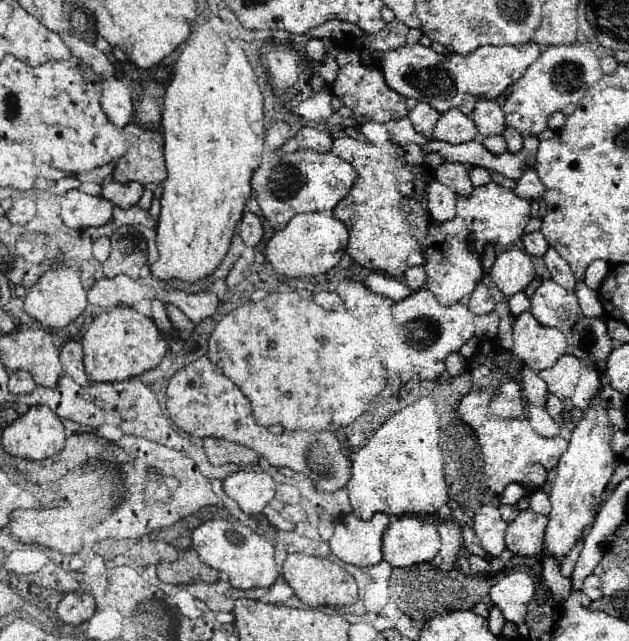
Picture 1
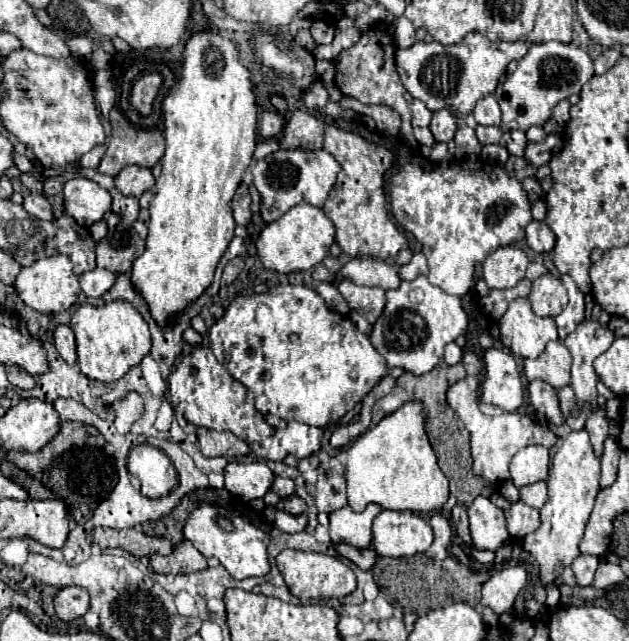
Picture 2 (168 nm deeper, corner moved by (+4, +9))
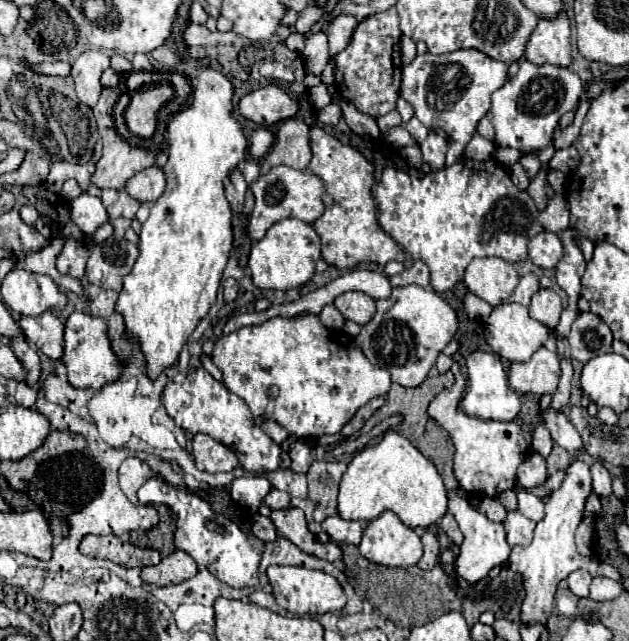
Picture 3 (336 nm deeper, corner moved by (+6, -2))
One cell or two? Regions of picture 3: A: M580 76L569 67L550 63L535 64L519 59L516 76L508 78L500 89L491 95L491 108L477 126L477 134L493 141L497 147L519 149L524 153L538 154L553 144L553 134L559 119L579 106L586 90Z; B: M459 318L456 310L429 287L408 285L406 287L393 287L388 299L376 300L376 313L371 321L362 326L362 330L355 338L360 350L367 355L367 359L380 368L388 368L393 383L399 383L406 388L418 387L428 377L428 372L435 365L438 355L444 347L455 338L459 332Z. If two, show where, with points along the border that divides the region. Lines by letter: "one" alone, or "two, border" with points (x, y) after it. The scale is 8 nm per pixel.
A: two, border (490, 111), (494, 130), (493, 140)
B: one

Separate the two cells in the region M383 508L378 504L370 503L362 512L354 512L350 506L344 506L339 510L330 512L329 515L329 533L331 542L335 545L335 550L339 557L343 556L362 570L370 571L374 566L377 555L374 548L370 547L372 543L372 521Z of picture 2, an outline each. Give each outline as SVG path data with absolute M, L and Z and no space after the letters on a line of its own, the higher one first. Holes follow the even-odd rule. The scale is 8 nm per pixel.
M370 503L362 512L354 512L350 506L330 512L329 533L333 544L344 542L356 548L369 548L372 543L372 521L383 508Z
M337 542L334 545L339 557L347 558L362 570L370 571L376 562L376 551L372 547L360 549L344 542Z

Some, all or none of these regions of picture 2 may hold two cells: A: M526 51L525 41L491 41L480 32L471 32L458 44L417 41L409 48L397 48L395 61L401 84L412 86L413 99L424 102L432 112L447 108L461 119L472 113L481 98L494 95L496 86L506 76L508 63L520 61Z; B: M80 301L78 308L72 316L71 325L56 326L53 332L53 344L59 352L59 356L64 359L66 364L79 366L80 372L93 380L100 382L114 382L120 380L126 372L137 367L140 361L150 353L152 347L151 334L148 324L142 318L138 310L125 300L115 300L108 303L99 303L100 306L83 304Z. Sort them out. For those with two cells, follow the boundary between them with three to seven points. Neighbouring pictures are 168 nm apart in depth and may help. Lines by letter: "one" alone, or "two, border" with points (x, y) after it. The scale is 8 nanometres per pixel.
A: one
B: two, border (71, 325), (75, 342), (75, 361), (77, 364)

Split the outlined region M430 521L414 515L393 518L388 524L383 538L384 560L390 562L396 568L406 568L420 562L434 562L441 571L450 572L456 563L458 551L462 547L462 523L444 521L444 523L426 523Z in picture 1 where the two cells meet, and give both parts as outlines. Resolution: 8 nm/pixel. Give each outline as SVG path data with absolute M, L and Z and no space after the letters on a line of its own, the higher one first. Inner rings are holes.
M414 515L393 518L383 538L384 560L396 568L420 562L433 562L440 550L441 538L436 523Z
M444 521L444 523L436 523L438 534L441 538L440 550L438 556L434 558L433 562L441 571L450 572L456 563L456 555L458 551L463 551L462 547L462 523L454 523L454 521Z

